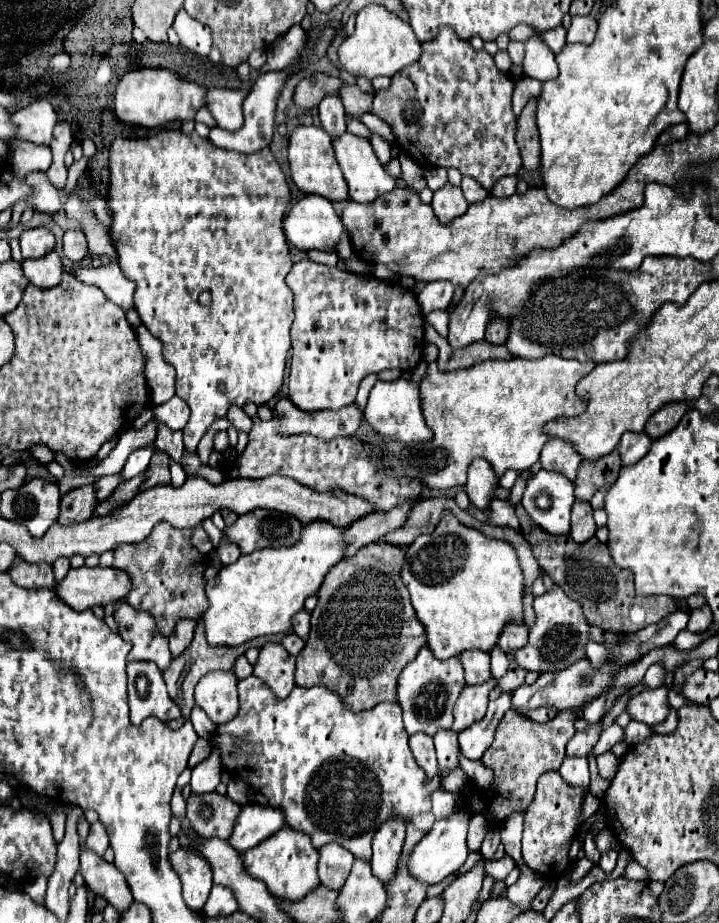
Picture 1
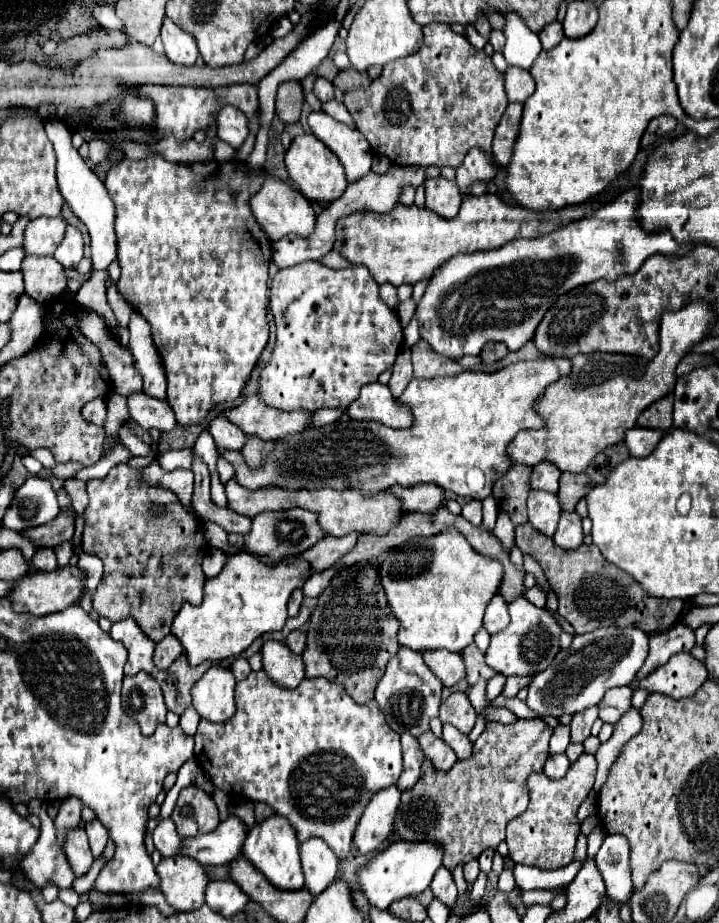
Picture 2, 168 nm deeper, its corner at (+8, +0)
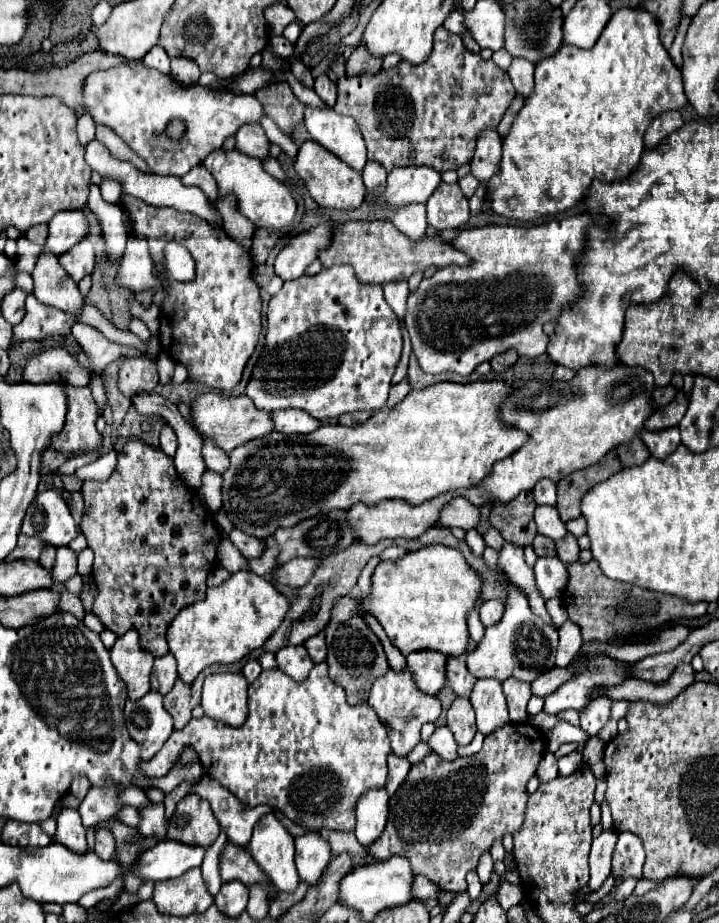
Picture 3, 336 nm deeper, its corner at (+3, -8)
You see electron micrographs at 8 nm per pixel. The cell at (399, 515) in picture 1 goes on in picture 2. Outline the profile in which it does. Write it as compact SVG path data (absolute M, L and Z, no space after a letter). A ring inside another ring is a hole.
M350 532L350 534L342 536L342 538L324 536L322 540L318 540L310 550L302 552L300 556L310 562L314 572L328 570L356 546L358 538L360 538L360 532Z

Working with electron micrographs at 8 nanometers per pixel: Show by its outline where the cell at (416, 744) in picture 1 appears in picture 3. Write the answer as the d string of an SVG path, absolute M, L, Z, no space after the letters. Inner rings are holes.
M389 756L387 758L387 768L389 768L389 776L387 776L387 784L385 784L385 790L389 794L393 794L401 782L405 780L405 776L409 774L409 768L411 764L407 762L407 758L397 758L397 756Z

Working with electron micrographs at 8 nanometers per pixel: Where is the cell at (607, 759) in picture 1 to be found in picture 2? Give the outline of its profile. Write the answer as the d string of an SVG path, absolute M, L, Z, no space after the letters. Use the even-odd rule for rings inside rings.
M582 754L560 780L550 780L542 772L536 772L528 778L530 804L526 812L510 820L506 828L506 844L510 858L516 864L536 866L542 870L558 870L574 860L574 844L576 836L580 834L576 812L594 786L594 774L596 758L592 754Z

